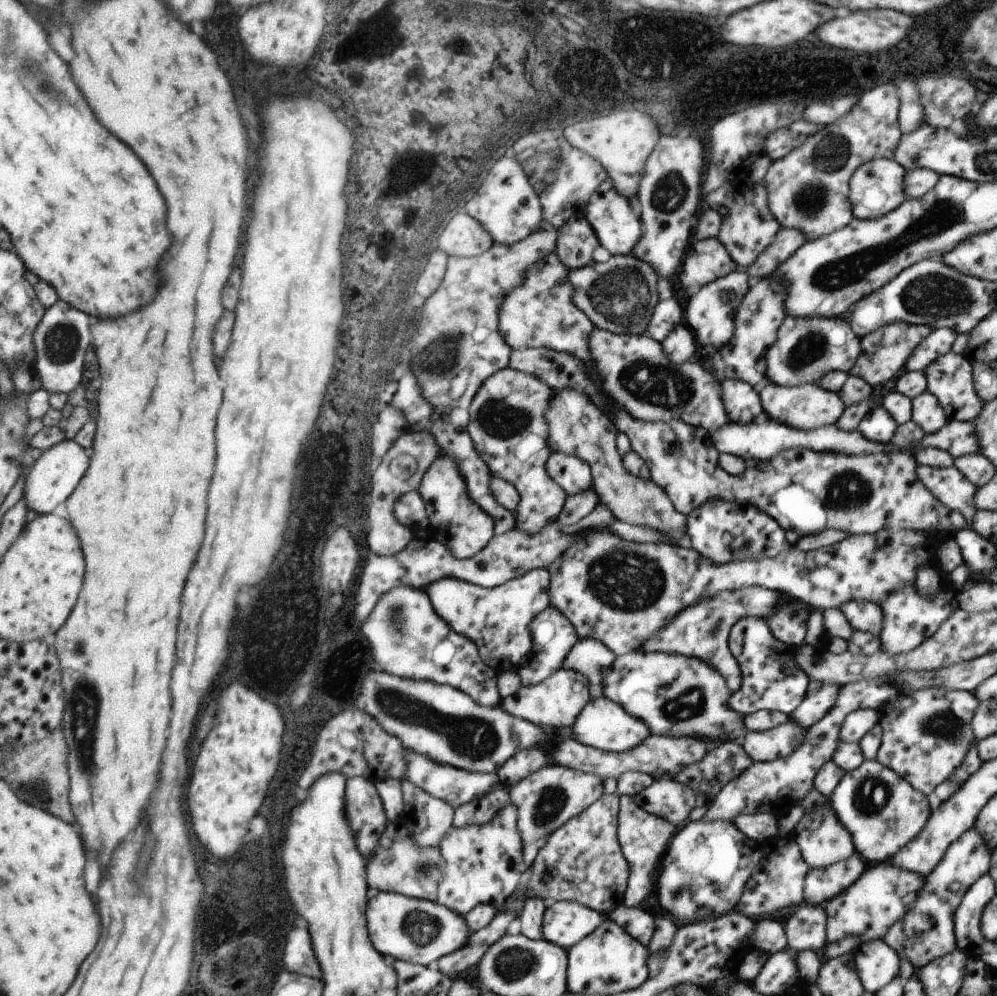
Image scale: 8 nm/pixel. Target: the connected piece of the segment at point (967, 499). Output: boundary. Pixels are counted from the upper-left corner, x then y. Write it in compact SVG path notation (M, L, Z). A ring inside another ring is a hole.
M917 466L917 476L925 484L925 488L949 510L963 514L965 522L971 526L977 506L975 494L977 486L973 486L955 466L939 470L929 466Z

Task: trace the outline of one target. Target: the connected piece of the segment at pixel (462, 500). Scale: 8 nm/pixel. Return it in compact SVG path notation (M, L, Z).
M437 456L431 462L431 466L425 470L419 482L417 492L421 500L425 500L425 512L429 516L427 524L435 526L435 536L445 548L449 548L449 552L453 552L453 556L463 560L471 554L477 554L495 536L493 520L483 510L473 506L473 502L467 496L465 484L459 476L459 470L449 456Z

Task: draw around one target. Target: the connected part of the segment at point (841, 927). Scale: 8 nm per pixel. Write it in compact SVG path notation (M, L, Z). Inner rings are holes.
M887 862L867 866L867 870L849 888L845 888L837 896L821 904L825 906L827 920L829 920L827 938L825 938L827 944L839 942L841 938L847 938L847 936L855 936L861 942L859 946L883 940L889 928L901 922L905 914L913 910L913 906L917 904L917 898L921 896L921 890L925 890L923 886L925 886L923 876L917 872L907 872Z

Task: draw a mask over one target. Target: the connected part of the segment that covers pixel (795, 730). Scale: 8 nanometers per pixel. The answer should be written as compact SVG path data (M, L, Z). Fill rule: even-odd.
M789 720L777 728L765 732L749 732L745 730L739 740L743 750L753 758L753 762L773 762L777 758L789 756L801 742L805 730L791 724Z

